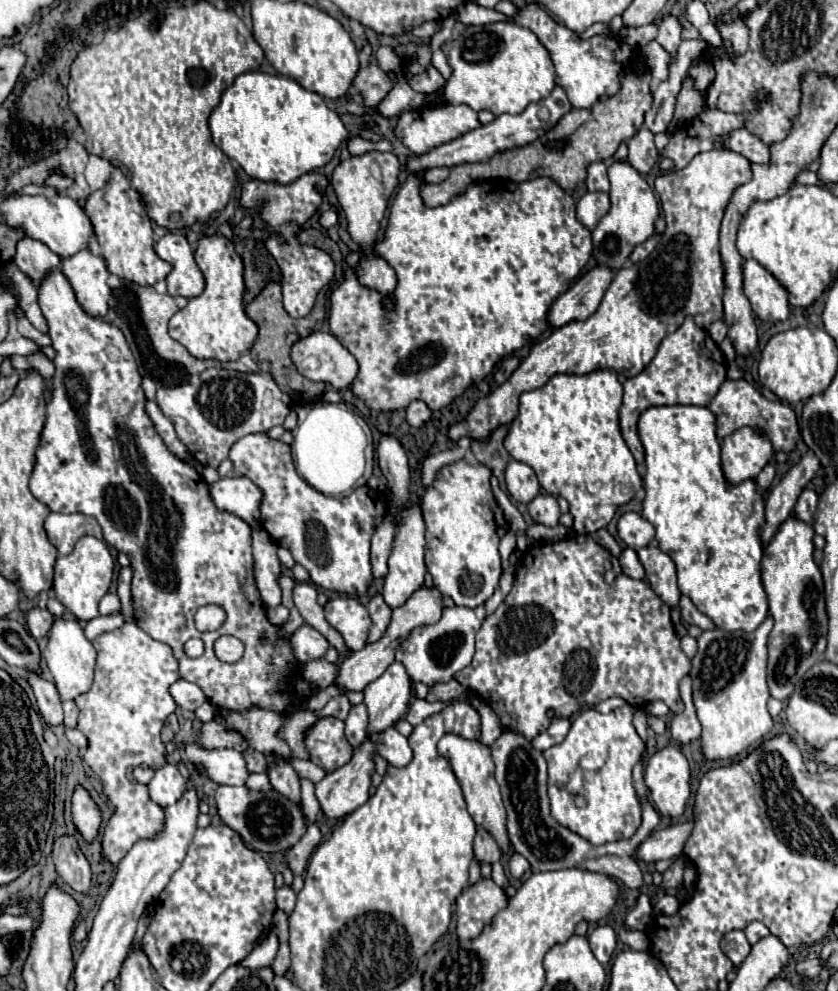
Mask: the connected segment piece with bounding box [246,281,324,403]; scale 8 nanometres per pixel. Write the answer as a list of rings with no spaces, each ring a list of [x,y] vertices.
[[[270,281],[270,283],[260,291],[260,295],[258,295],[252,303],[246,305],[246,313],[248,313],[248,317],[258,325],[258,329],[260,329],[260,333],[258,333],[258,337],[256,337],[256,341],[254,341],[254,345],[250,347],[250,355],[252,355],[252,359],[258,363],[258,367],[260,367],[264,373],[272,375],[272,377],[276,379],[278,387],[280,387],[284,393],[288,393],[294,403],[296,403],[296,401],[306,401],[306,403],[308,403],[308,401],[318,401],[318,399],[322,397],[322,393],[324,393],[324,383],[314,383],[314,381],[302,377],[302,375],[298,373],[298,369],[294,367],[292,359],[290,359],[290,347],[292,347],[292,343],[294,343],[300,335],[296,333],[294,319],[292,319],[292,317],[284,311],[284,307],[282,307],[282,291],[280,291],[280,285],[278,285],[276,281]]]

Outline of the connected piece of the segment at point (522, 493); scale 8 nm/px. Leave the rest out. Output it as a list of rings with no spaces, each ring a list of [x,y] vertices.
[[[520,461],[508,463],[506,485],[508,485],[508,493],[518,503],[530,503],[540,493],[540,483],[536,479],[536,473]]]

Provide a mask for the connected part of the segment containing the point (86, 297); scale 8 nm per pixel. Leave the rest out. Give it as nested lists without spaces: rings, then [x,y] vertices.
[[[80,251],[62,261],[62,273],[68,277],[80,307],[90,315],[102,319],[108,313],[110,287],[106,283],[108,269],[104,261],[90,251]]]

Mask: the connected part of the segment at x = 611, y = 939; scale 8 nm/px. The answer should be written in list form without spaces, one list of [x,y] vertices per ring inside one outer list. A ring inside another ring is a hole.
[[[598,925],[598,927],[588,935],[588,939],[590,939],[590,947],[592,947],[596,959],[598,959],[602,965],[606,965],[608,959],[610,959],[610,955],[612,955],[614,949],[616,949],[616,933],[614,933],[614,929],[612,929],[610,925]]]

